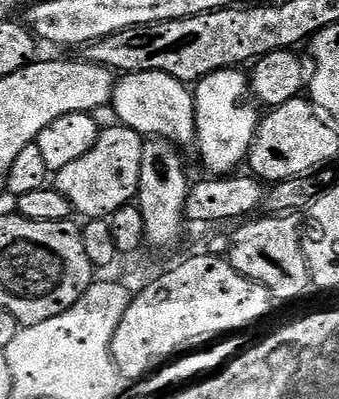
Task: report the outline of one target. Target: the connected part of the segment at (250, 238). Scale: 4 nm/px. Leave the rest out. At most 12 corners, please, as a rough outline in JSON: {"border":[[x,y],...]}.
{"border":[[265,215],[232,232],[227,258],[274,300],[310,290],[302,220]]}

